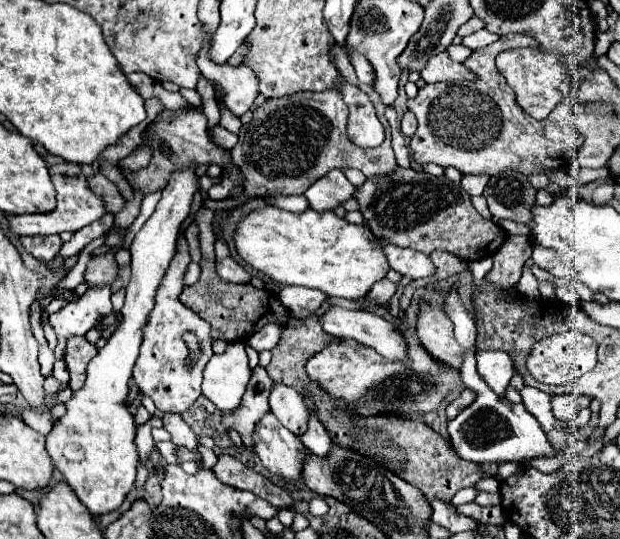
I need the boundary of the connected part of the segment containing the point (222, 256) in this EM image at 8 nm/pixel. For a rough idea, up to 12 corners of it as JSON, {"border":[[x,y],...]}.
{"border":[[216,241],[217,273],[228,283],[250,283],[252,275]]}

